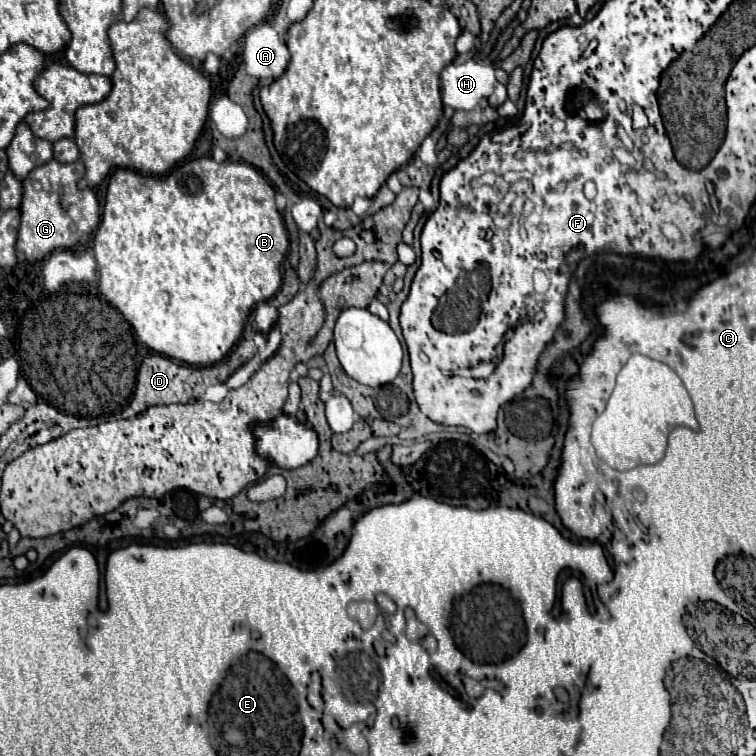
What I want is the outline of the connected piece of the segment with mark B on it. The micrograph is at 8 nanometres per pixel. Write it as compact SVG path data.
M211 156L187 160L185 164L171 170L165 178L141 174L141 172L127 170L127 168L115 170L109 180L109 186L107 186L101 224L93 238L93 250L95 250L95 258L97 258L97 266L99 266L101 294L125 316L125 320L135 328L135 332L143 344L147 344L149 348L153 348L155 352L159 352L163 356L169 356L169 358L175 358L175 360L181 360L181 362L193 364L193 366L211 366L219 360L223 360L227 356L227 352L235 346L235 342L239 340L239 336L245 328L245 322L247 322L251 310L255 308L255 304L265 302L275 296L275 292L281 286L281 262L285 258L287 248L289 248L287 228L275 206L275 190L271 188L267 178L255 166L251 166L247 162L233 162L233 160L215 162Z

